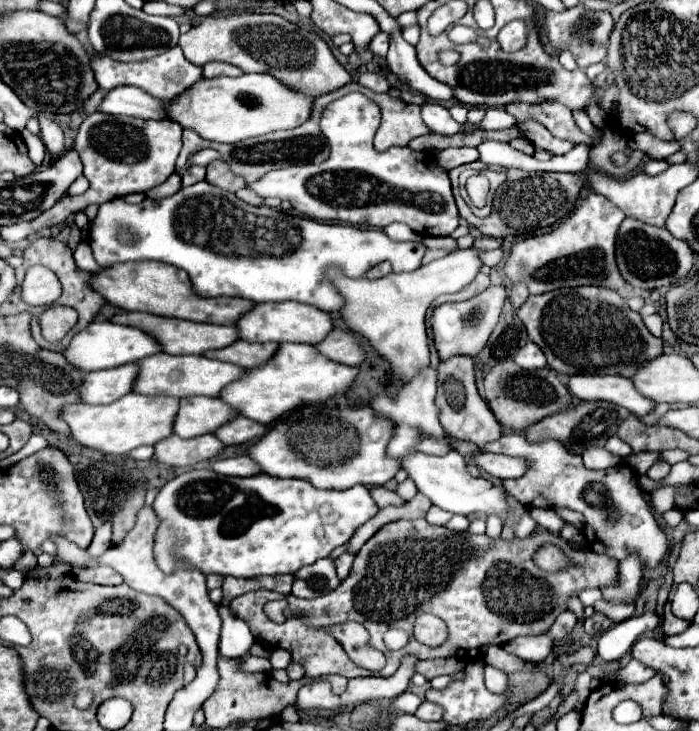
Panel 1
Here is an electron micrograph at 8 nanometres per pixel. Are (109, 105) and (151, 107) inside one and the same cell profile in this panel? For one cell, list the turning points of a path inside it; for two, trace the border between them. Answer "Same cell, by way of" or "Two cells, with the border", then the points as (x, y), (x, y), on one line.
Same cell, by way of (147, 106)

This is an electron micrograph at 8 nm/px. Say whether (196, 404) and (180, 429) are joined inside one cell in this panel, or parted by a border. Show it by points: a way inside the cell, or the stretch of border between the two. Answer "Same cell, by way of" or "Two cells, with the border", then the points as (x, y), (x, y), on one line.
Same cell, by way of (196, 426)

